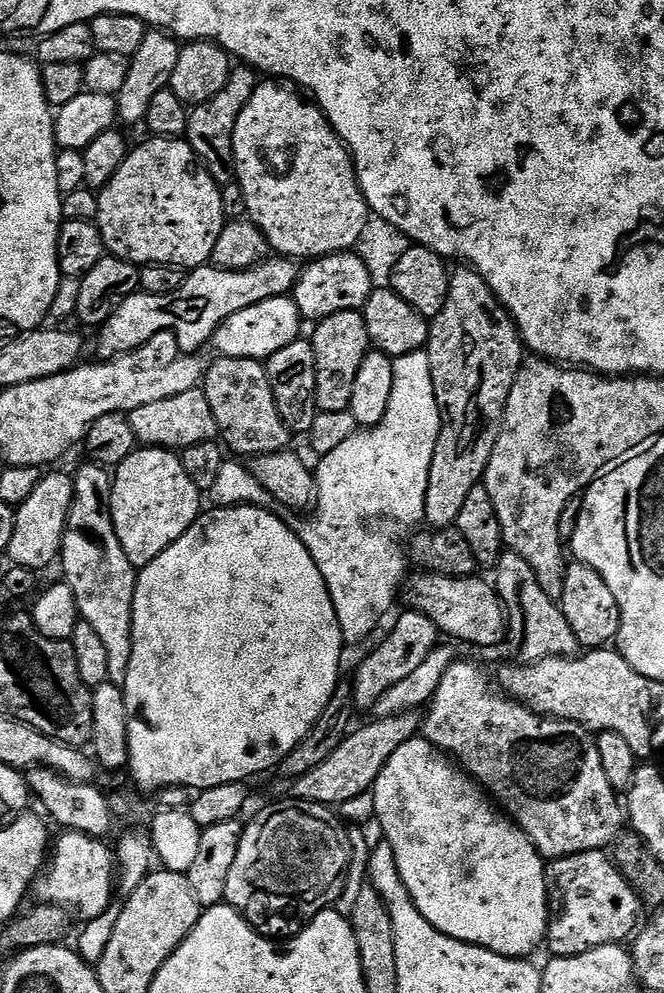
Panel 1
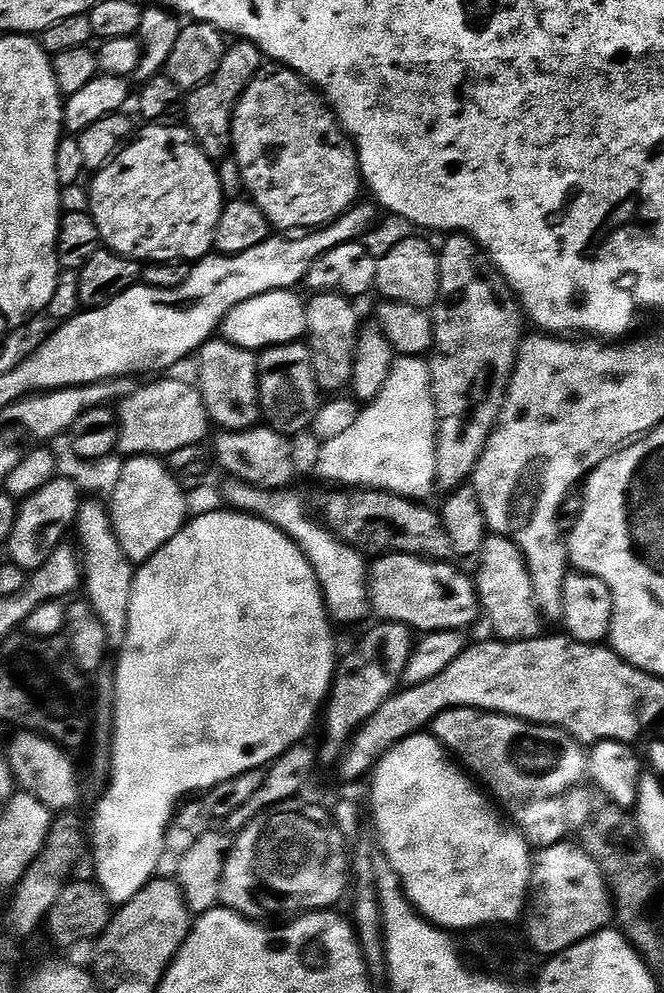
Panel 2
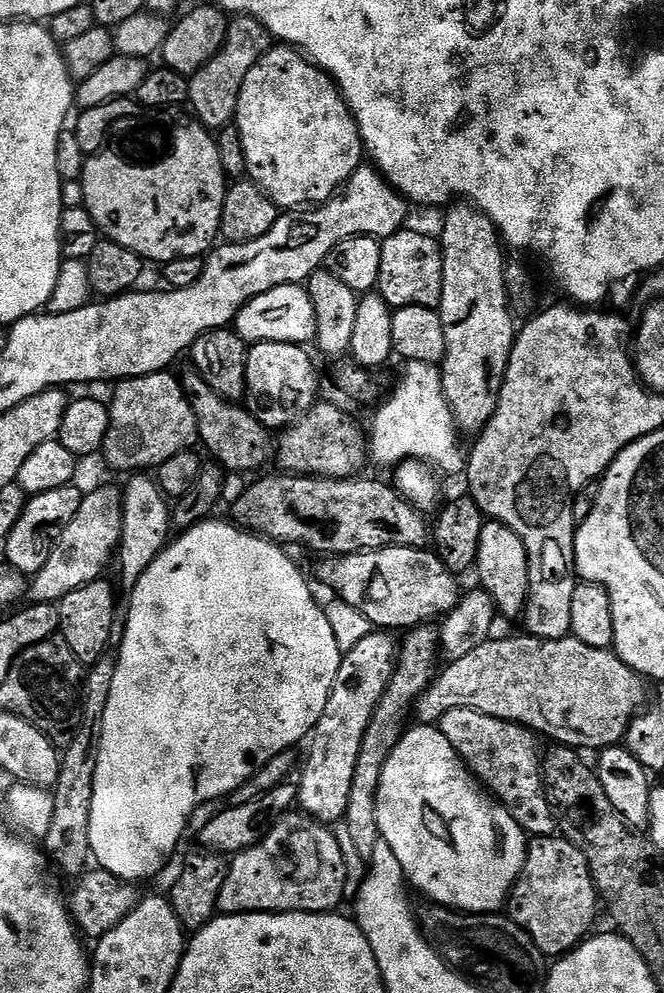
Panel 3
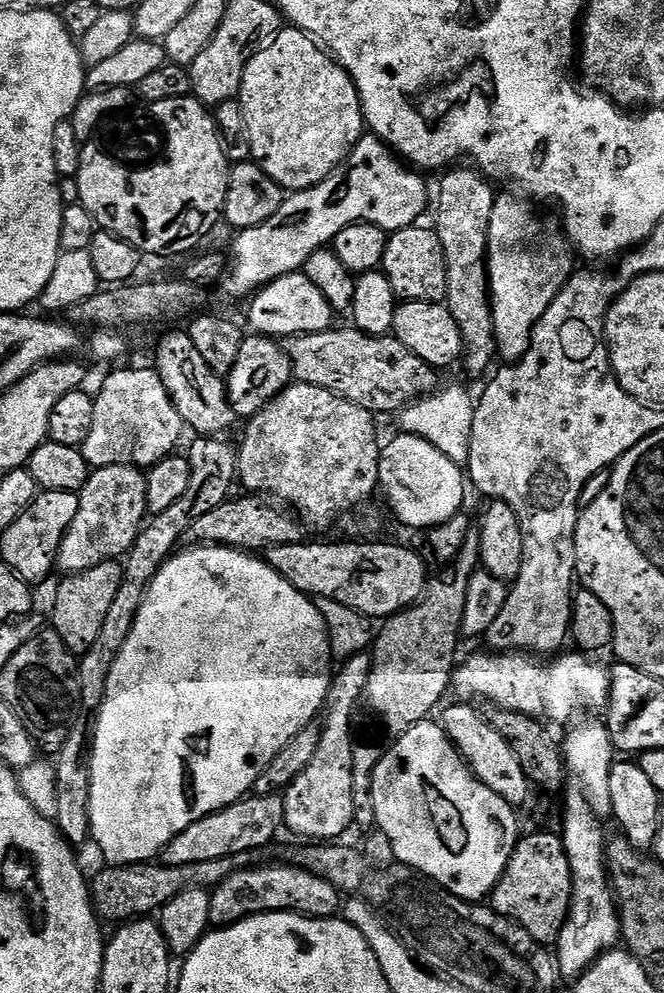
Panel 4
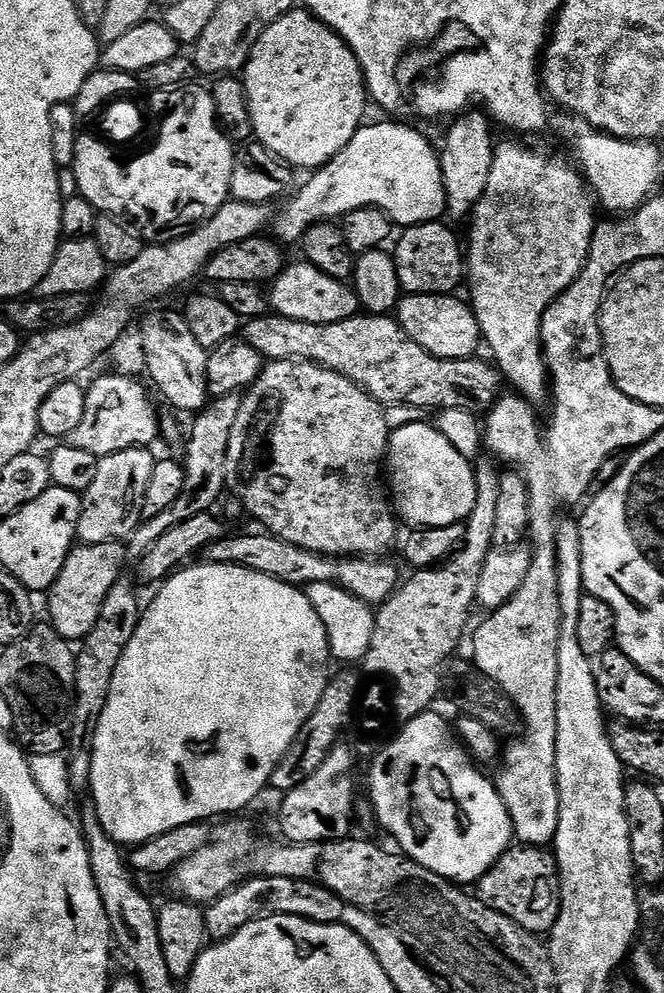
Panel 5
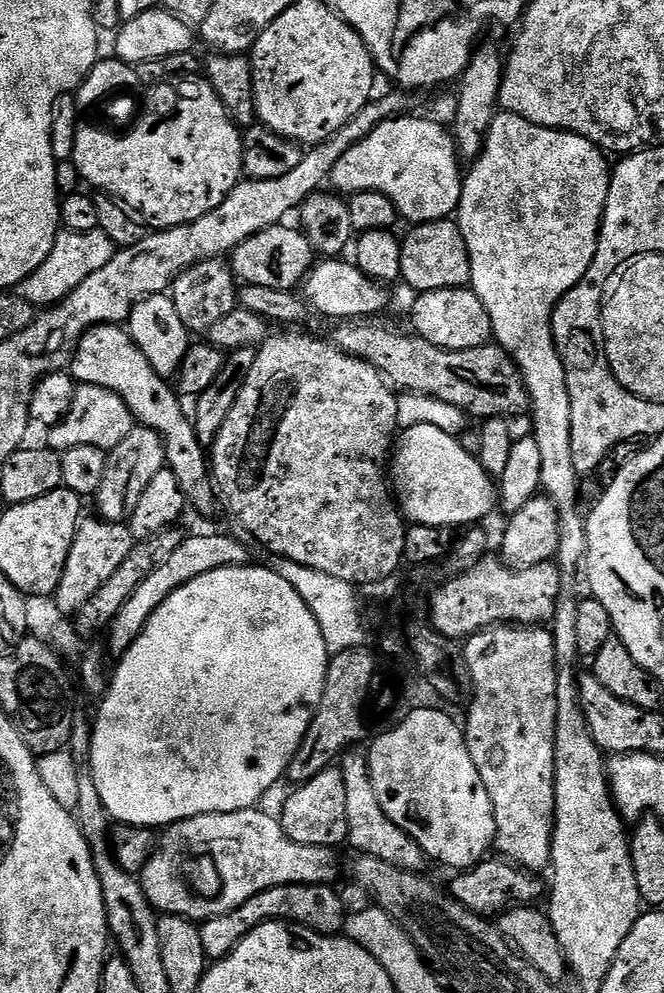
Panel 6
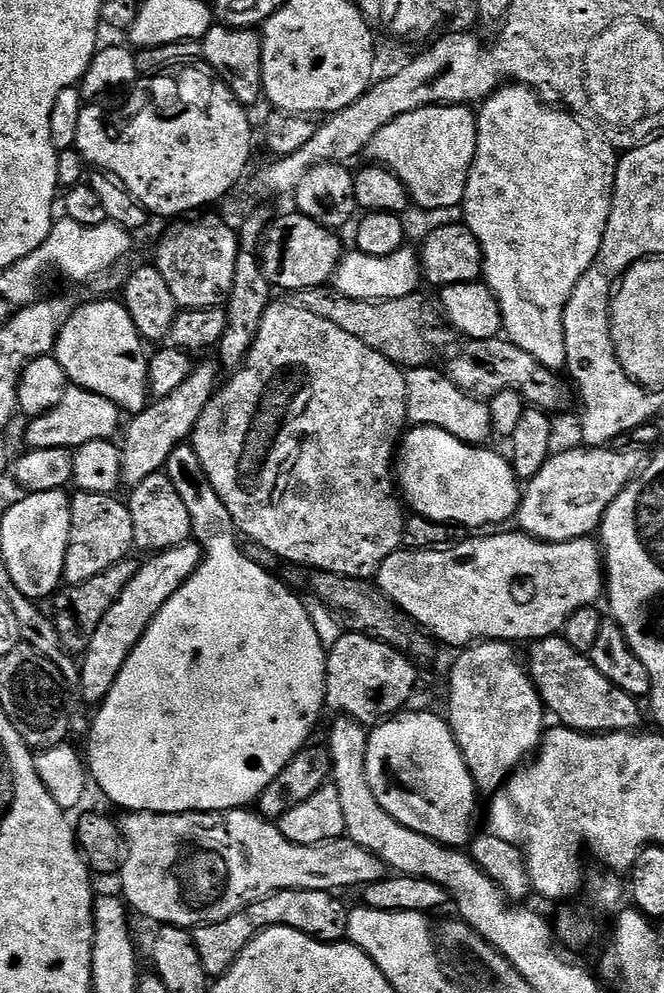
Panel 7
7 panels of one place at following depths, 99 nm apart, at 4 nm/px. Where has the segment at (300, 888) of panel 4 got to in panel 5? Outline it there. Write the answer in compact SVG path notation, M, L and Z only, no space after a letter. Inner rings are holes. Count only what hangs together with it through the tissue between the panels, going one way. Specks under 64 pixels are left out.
M252 876L231 888L222 898L207 905L204 908L204 921L209 941L219 942L238 934L242 926L267 916L297 916L319 924L339 924L344 919L345 907L344 901L338 899L330 889L323 888L312 880Z

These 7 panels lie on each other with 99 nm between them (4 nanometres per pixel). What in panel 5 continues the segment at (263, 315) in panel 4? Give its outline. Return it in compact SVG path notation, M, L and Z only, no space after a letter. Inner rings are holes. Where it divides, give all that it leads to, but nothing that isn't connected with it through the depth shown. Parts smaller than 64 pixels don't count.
M289 263L284 271L271 281L270 308L275 315L294 318L298 322L329 324L342 322L361 311L355 288L343 280L330 278L330 274L322 274L322 270L318 270L310 263L299 263Z

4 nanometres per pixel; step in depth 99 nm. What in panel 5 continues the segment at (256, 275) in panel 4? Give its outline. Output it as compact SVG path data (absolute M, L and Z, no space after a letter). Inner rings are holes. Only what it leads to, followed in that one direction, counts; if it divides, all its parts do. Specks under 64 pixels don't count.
M388 122L392 124L365 123L346 142L346 146L328 164L315 169L308 181L301 183L295 189L292 201L284 208L280 216L279 239L285 245L303 241L309 228L315 224L339 221L350 210L377 208L390 217L393 225L401 229L412 228L416 224L430 224L439 221L448 211L446 206L446 186L442 186L442 166L439 151L408 122Z

